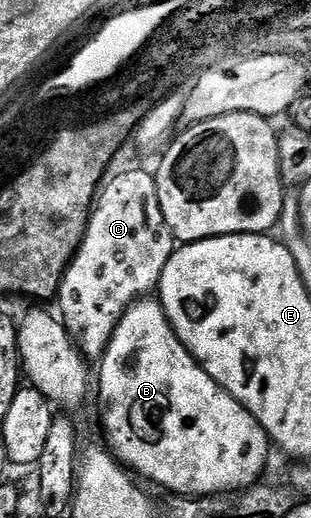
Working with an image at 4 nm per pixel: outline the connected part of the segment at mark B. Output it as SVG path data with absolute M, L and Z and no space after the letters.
M145 297L137 299L133 303L122 317L114 337L108 342L108 350L104 352L100 365L100 407L104 410L104 429L108 433L110 443L108 445L116 458L125 467L135 472L137 476L142 475L150 482L165 487L166 490L172 491L168 493L173 496L191 495L193 497L197 495L227 495L233 491L244 491L247 487L255 487L261 482L260 474L263 473L264 466L268 463L268 447L270 448L268 434L264 432L260 422L233 395L226 393L226 389L222 389L218 385L218 381L214 381L214 377L210 377L210 373L206 373L204 366L188 352L186 345L182 345L178 333L174 333L170 321L166 317L159 298Z

